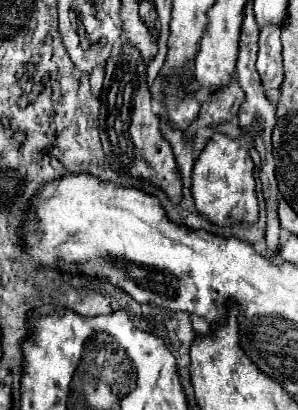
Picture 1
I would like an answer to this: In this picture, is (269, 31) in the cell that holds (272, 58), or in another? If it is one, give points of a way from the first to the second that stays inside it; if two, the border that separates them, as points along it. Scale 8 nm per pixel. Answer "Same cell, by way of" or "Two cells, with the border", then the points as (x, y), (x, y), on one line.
Same cell, by way of (275, 34)

